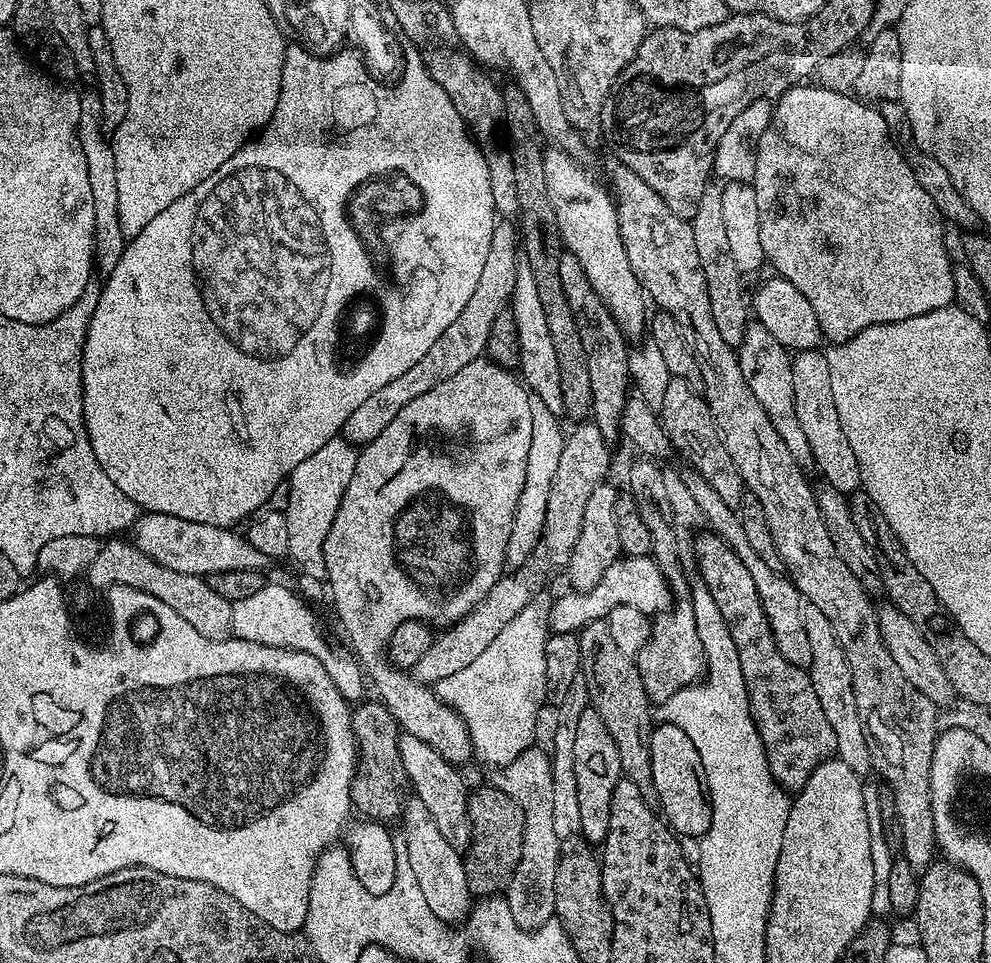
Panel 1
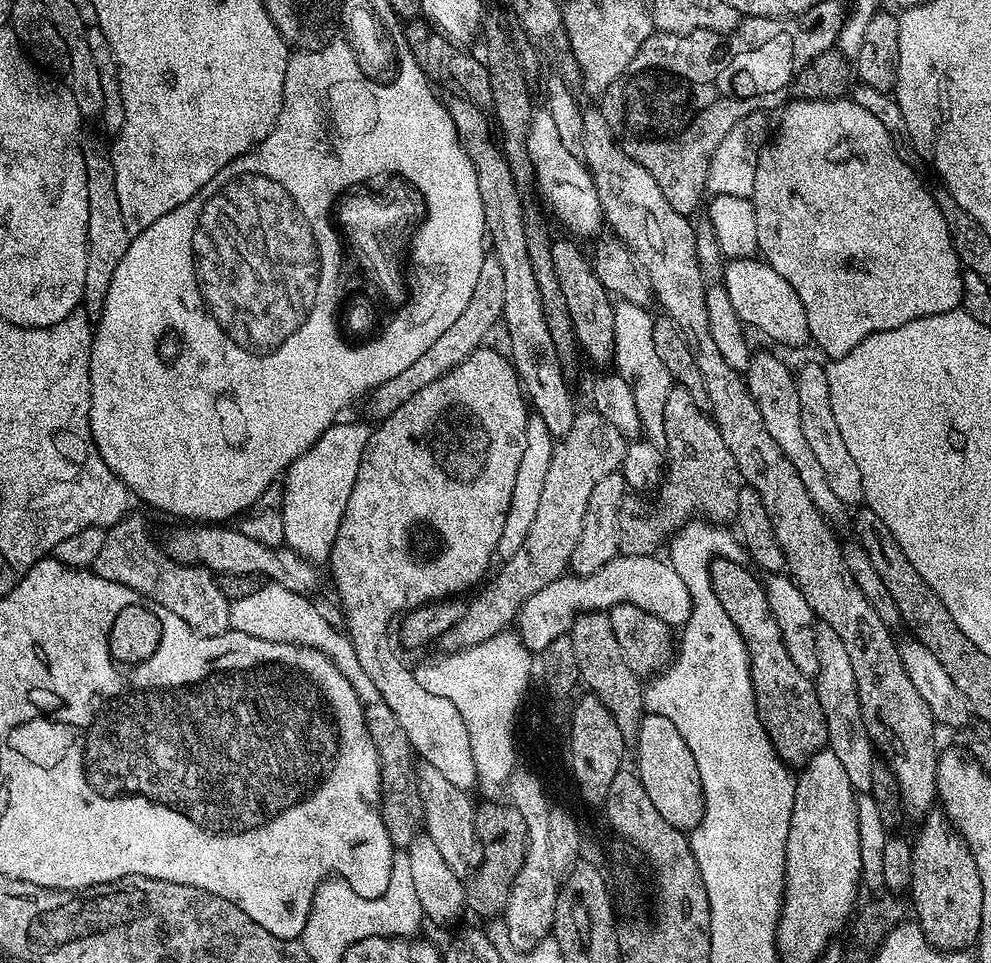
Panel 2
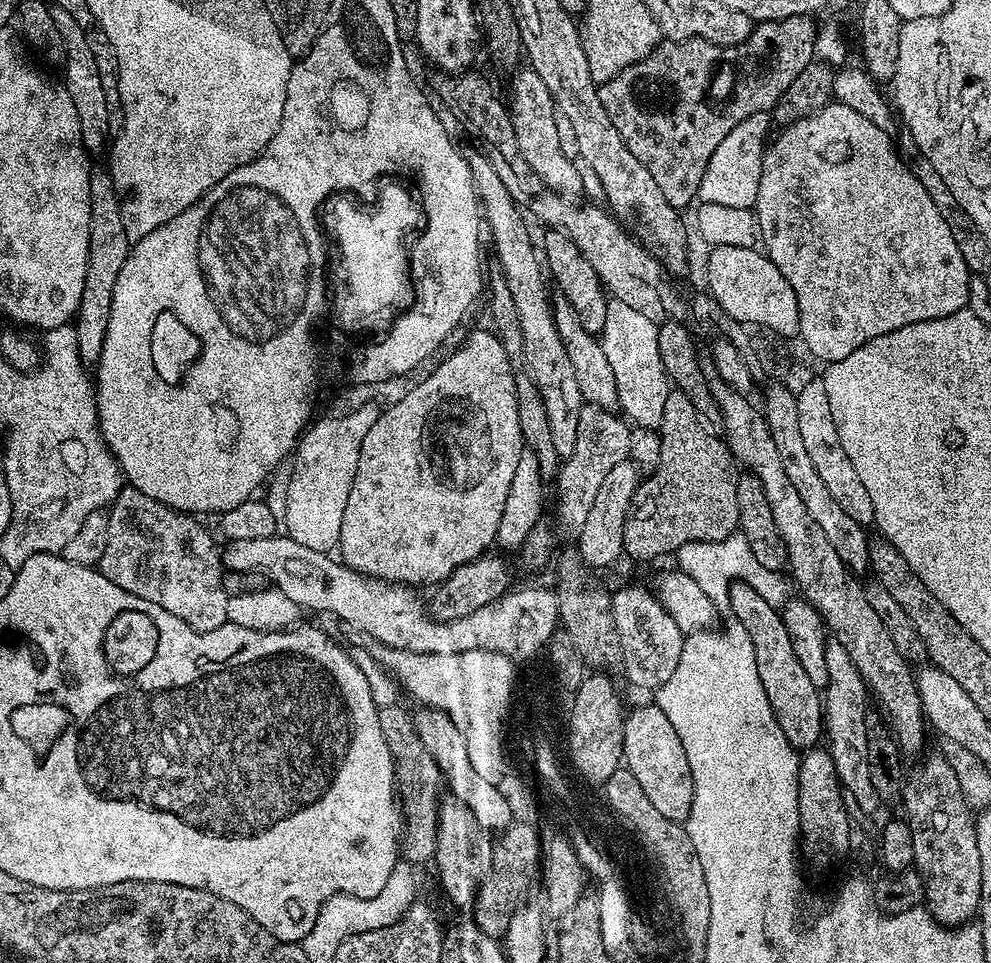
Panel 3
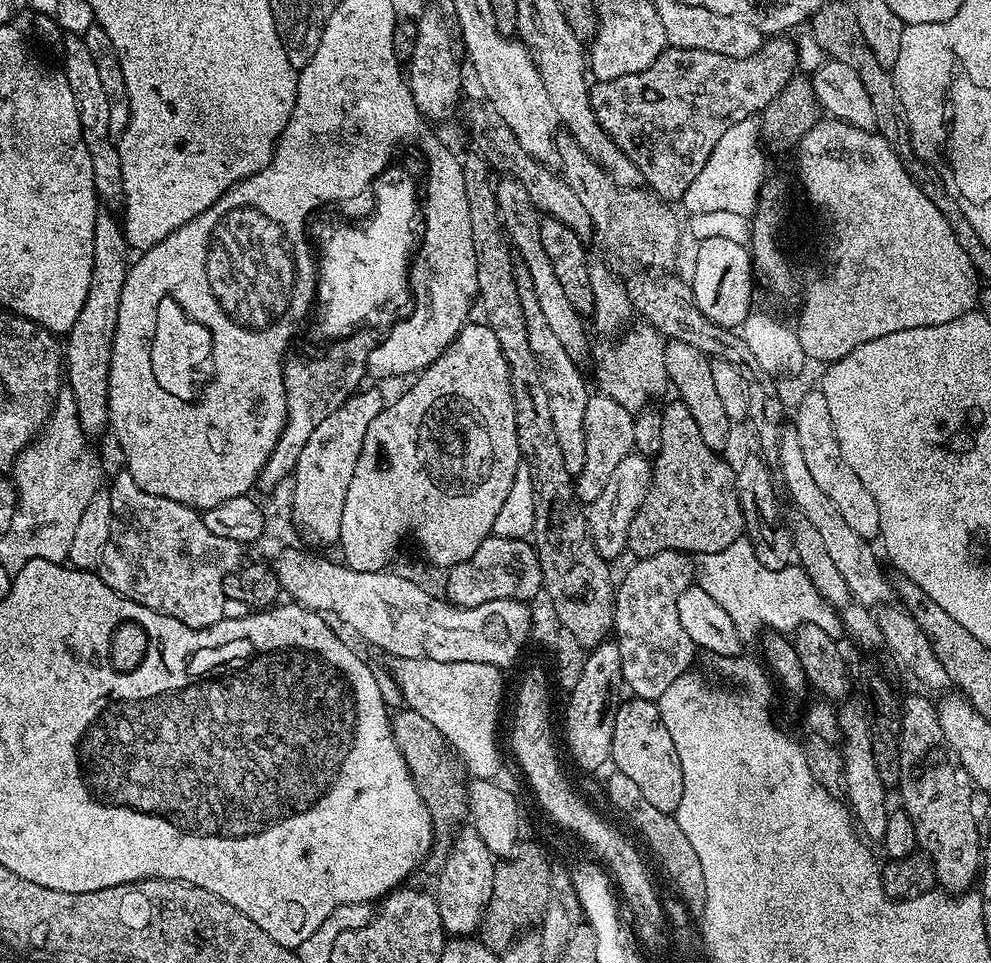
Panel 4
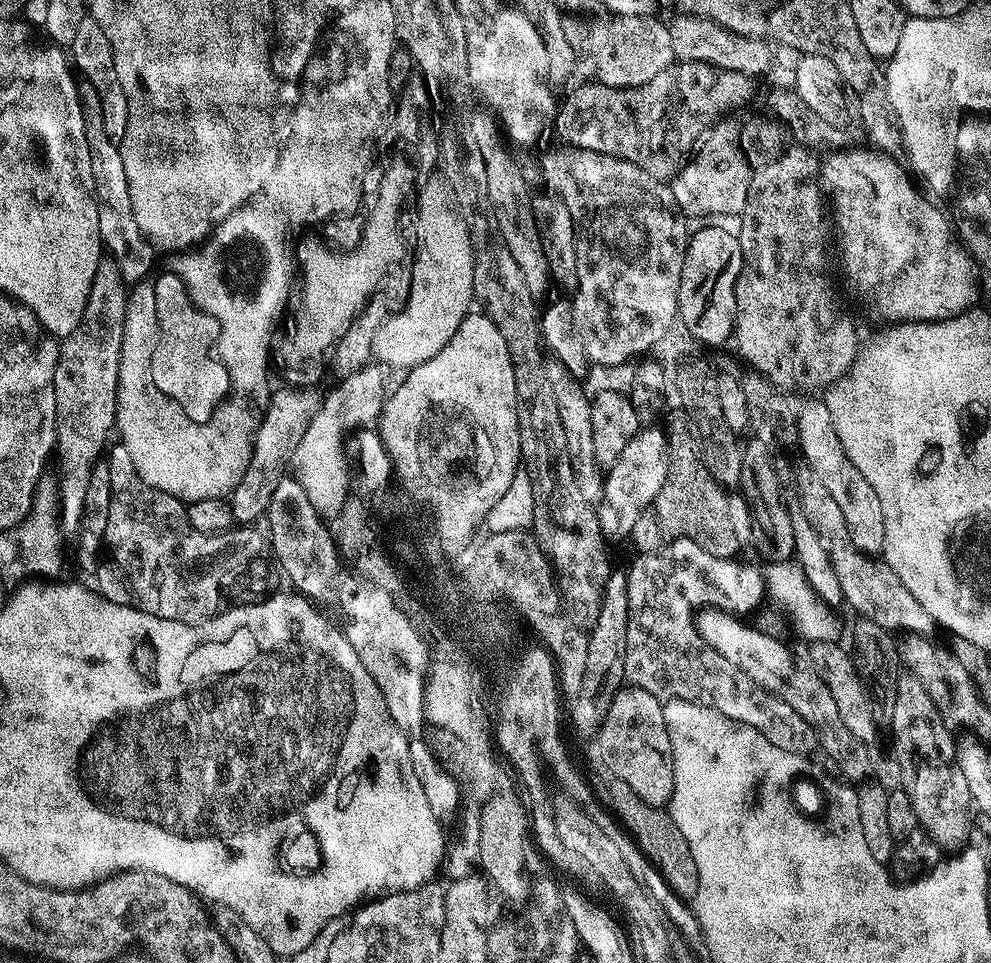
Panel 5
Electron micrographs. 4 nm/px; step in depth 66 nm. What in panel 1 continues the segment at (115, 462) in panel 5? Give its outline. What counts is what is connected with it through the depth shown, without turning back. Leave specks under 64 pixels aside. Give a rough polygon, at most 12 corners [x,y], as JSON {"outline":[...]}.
{"outline":[[108,538],[86,573],[166,602],[206,639],[232,636],[233,601],[205,577]]}

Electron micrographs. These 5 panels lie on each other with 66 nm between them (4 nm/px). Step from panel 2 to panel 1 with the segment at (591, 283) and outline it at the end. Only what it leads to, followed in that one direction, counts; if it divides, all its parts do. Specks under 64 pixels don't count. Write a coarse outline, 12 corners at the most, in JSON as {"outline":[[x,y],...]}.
{"outline":[[558,262],[590,366],[591,415],[612,442],[630,395],[629,341],[582,262]]}

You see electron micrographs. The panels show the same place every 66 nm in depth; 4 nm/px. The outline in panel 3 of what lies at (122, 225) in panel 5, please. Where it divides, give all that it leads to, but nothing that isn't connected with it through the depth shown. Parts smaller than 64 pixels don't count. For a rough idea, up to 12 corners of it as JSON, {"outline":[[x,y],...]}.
{"outline":[[59,6],[64,88],[89,153],[109,143],[110,110],[88,33]]}

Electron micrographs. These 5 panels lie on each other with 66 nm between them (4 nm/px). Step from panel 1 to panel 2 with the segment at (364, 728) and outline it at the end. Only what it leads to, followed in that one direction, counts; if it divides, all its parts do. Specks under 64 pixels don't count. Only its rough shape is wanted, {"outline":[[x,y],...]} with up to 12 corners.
{"outline":[[383,700],[367,705],[380,759],[380,817],[393,849],[421,835],[424,807],[409,731]]}

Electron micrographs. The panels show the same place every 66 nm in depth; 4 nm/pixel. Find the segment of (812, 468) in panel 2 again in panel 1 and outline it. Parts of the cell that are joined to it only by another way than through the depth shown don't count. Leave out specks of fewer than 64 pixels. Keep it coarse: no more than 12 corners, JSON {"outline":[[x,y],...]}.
{"outline":[[759,322],[742,378],[801,468],[813,467],[794,406],[793,357]]}

